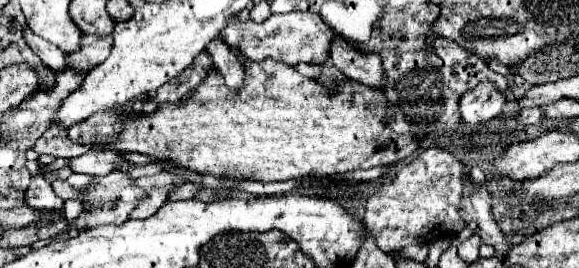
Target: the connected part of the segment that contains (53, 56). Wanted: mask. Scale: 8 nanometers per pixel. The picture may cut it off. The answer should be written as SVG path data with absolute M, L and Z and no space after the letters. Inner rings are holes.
M26 31L26 41L28 41L28 47L42 59L42 63L46 67L50 67L54 73L58 73L58 69L66 69L68 63L66 63L66 55L56 47L52 45L50 41L44 41L40 37L36 37L34 33Z

